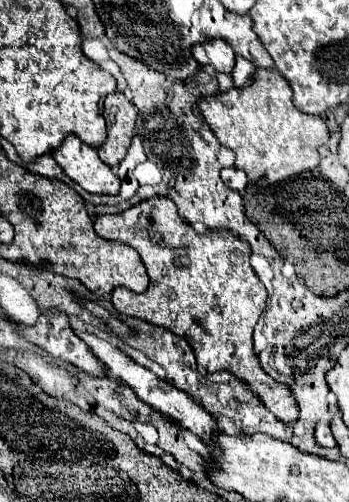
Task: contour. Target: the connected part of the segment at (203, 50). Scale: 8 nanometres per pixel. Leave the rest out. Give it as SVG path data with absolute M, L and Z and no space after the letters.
M211 40L211 42L203 42L197 44L193 48L193 56L205 66L211 64L217 72L225 72L231 74L235 68L235 52L233 48L223 42L223 40Z

